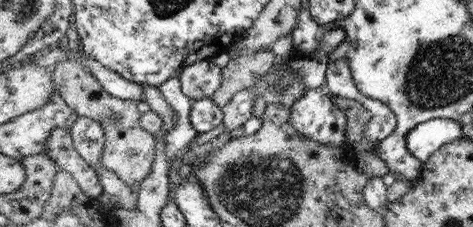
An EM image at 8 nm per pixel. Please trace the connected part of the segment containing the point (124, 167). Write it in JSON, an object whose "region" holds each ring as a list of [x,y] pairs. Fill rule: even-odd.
{"region":[[[64,59],[58,61],[56,65],[54,79],[59,93],[81,117],[95,118],[102,125],[105,145],[101,165],[110,172],[115,172],[127,185],[138,188],[139,182],[142,182],[151,171],[156,146],[155,136],[141,127],[138,101],[123,100],[110,95],[100,85],[100,80],[94,73],[78,59]]]}

